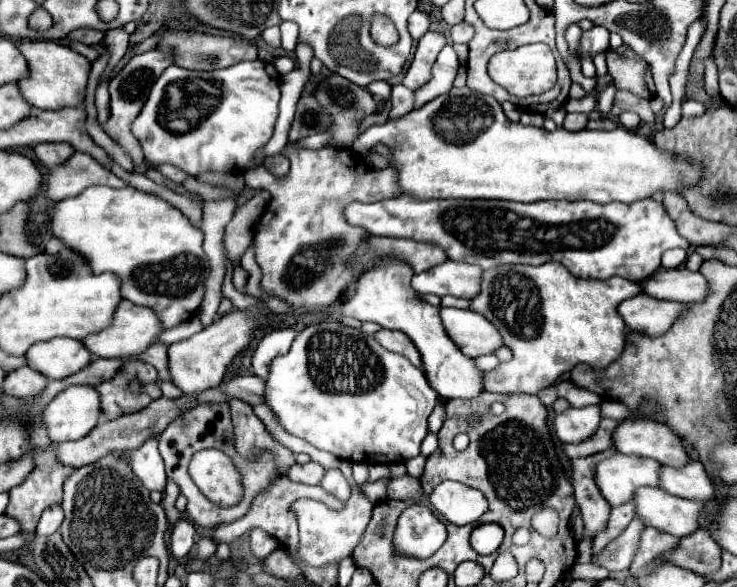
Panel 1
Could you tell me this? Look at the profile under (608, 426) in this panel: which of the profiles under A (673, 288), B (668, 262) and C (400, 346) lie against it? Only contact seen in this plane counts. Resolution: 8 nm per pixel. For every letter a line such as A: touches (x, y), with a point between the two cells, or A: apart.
A: apart
B: apart
C: apart

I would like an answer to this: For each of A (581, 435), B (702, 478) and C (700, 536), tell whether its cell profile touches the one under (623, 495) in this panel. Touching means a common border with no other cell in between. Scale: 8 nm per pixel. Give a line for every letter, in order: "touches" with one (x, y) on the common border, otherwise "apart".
A: apart
B: touches (659, 477)
C: apart

